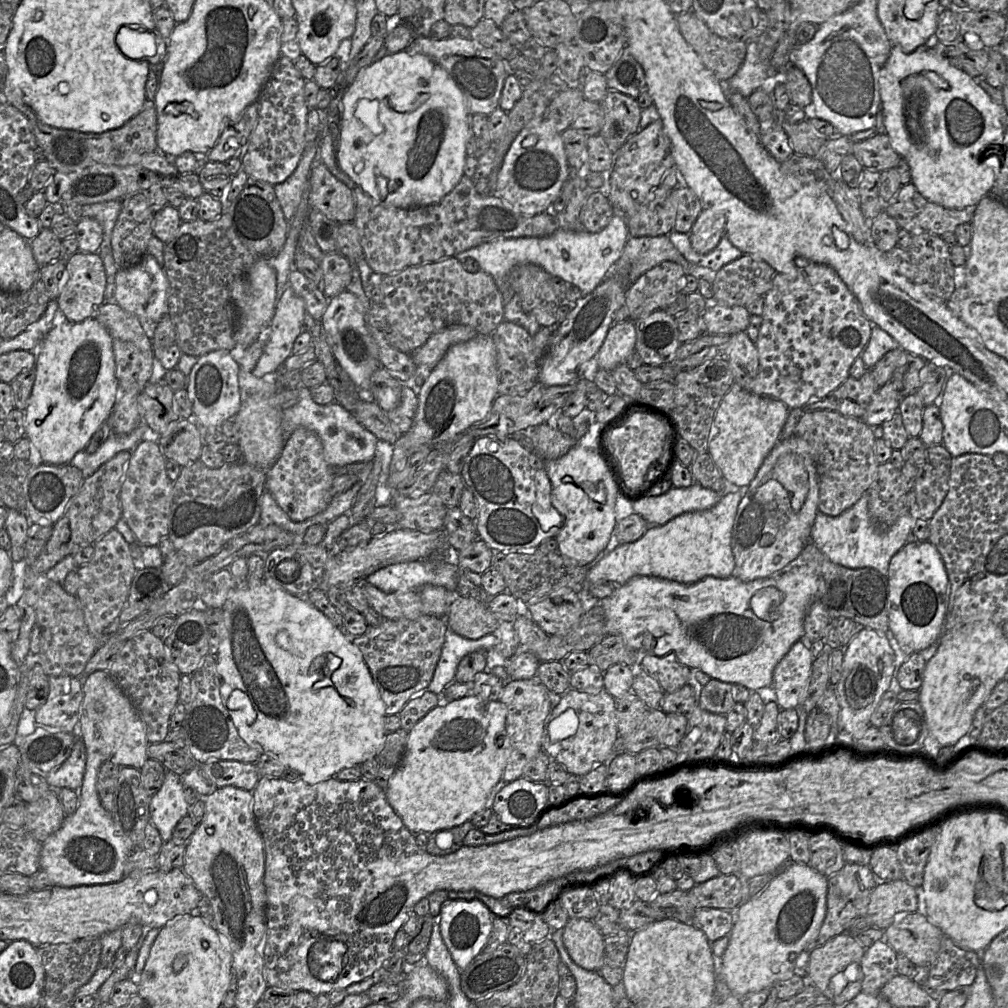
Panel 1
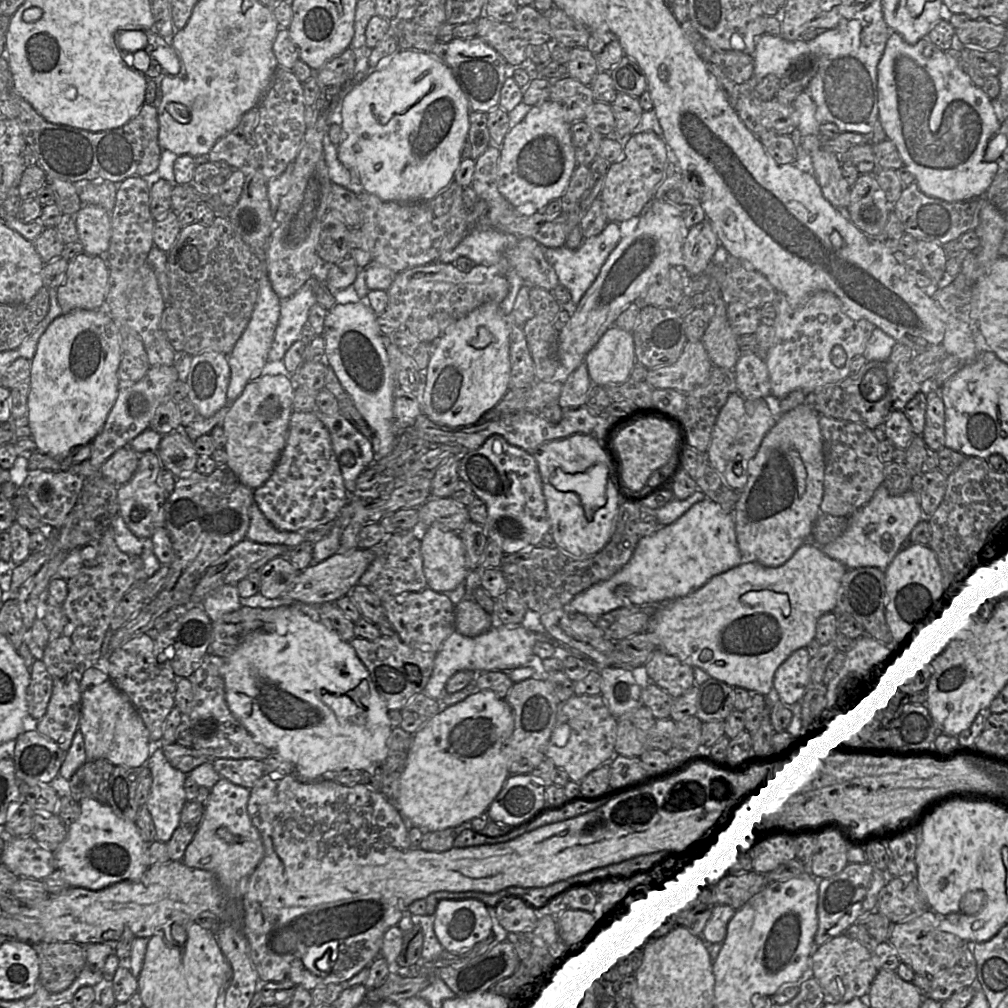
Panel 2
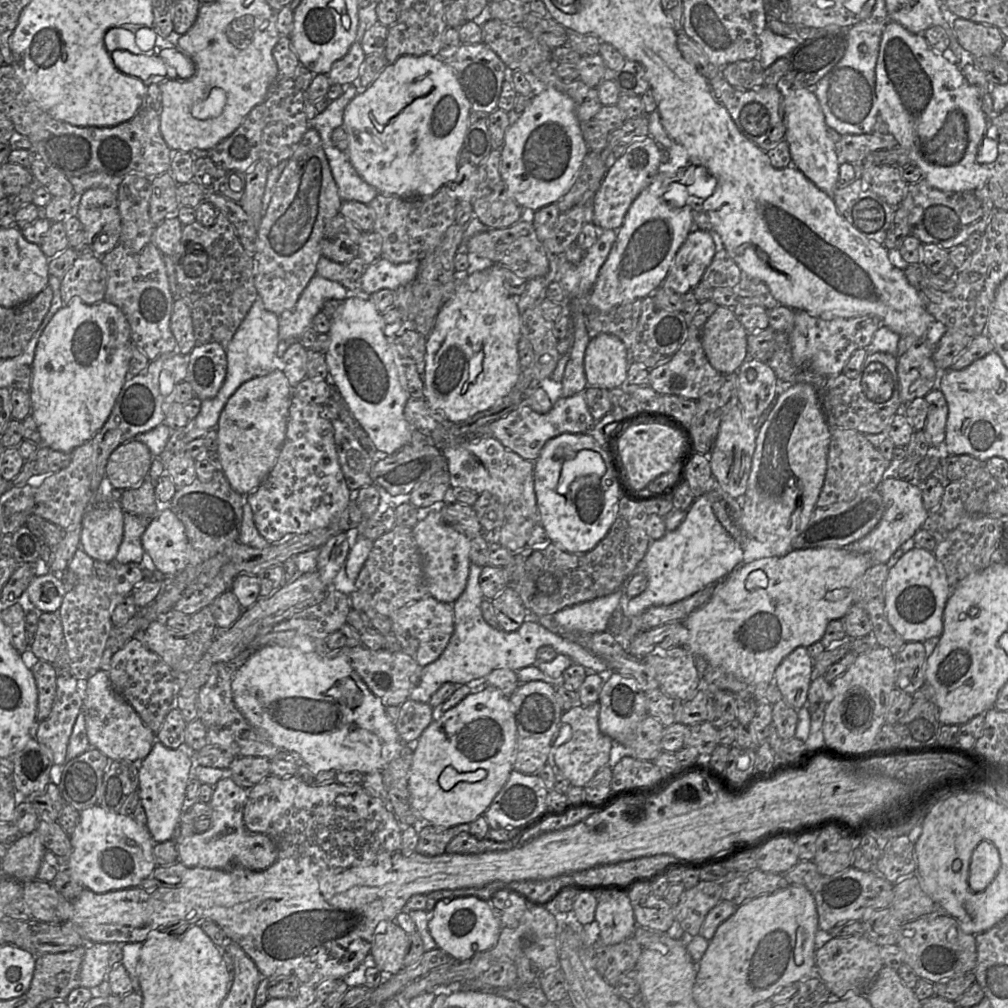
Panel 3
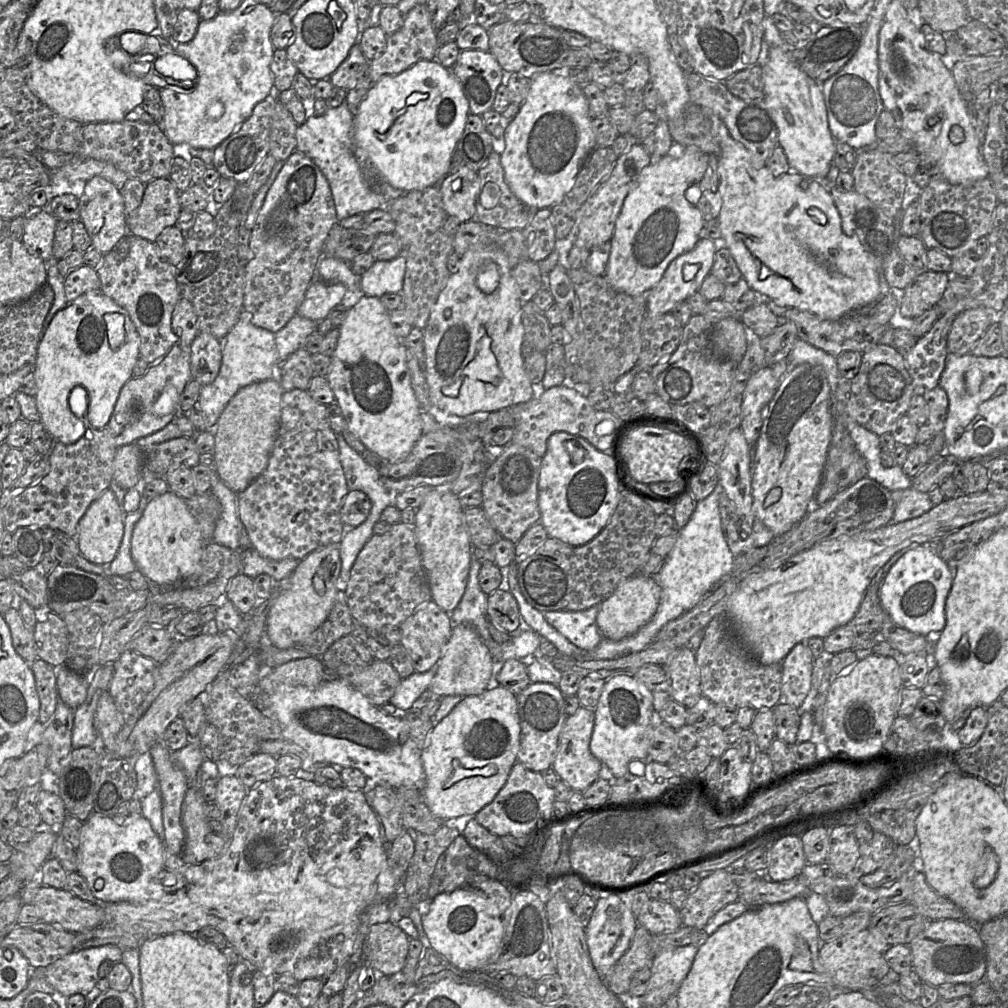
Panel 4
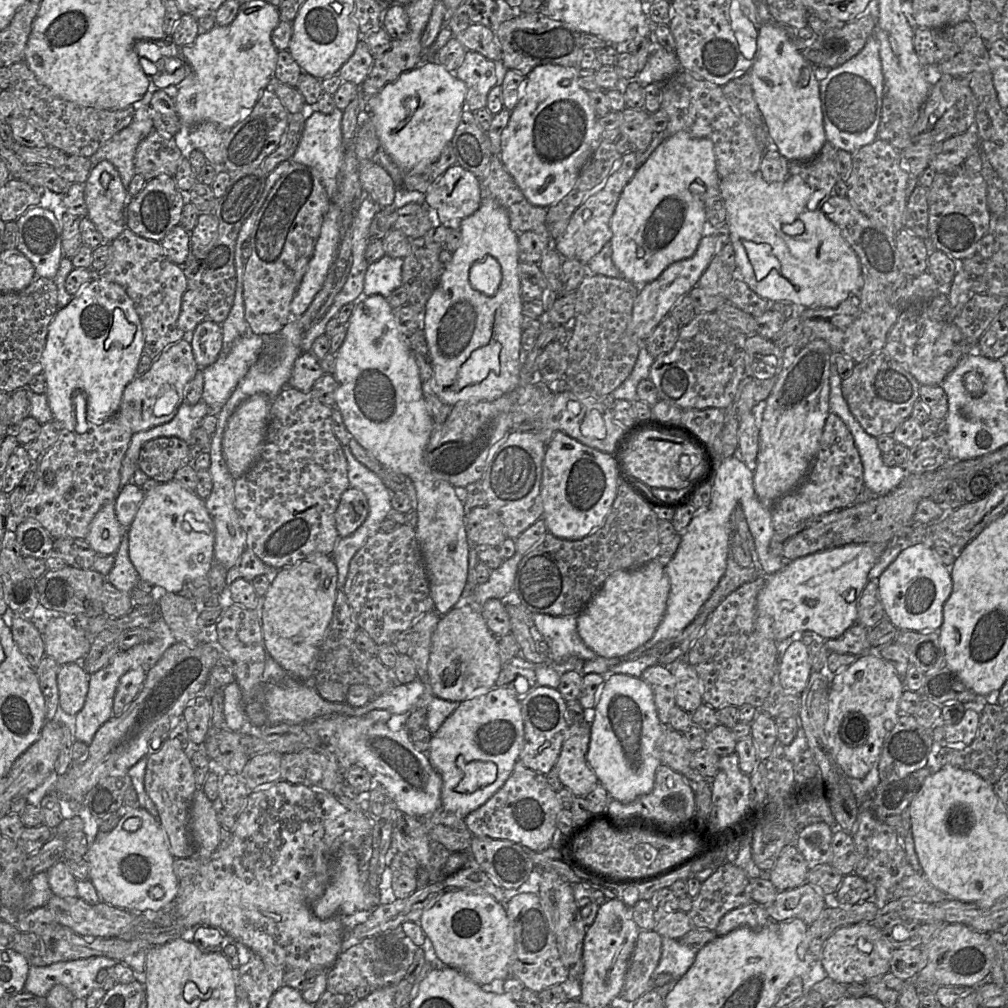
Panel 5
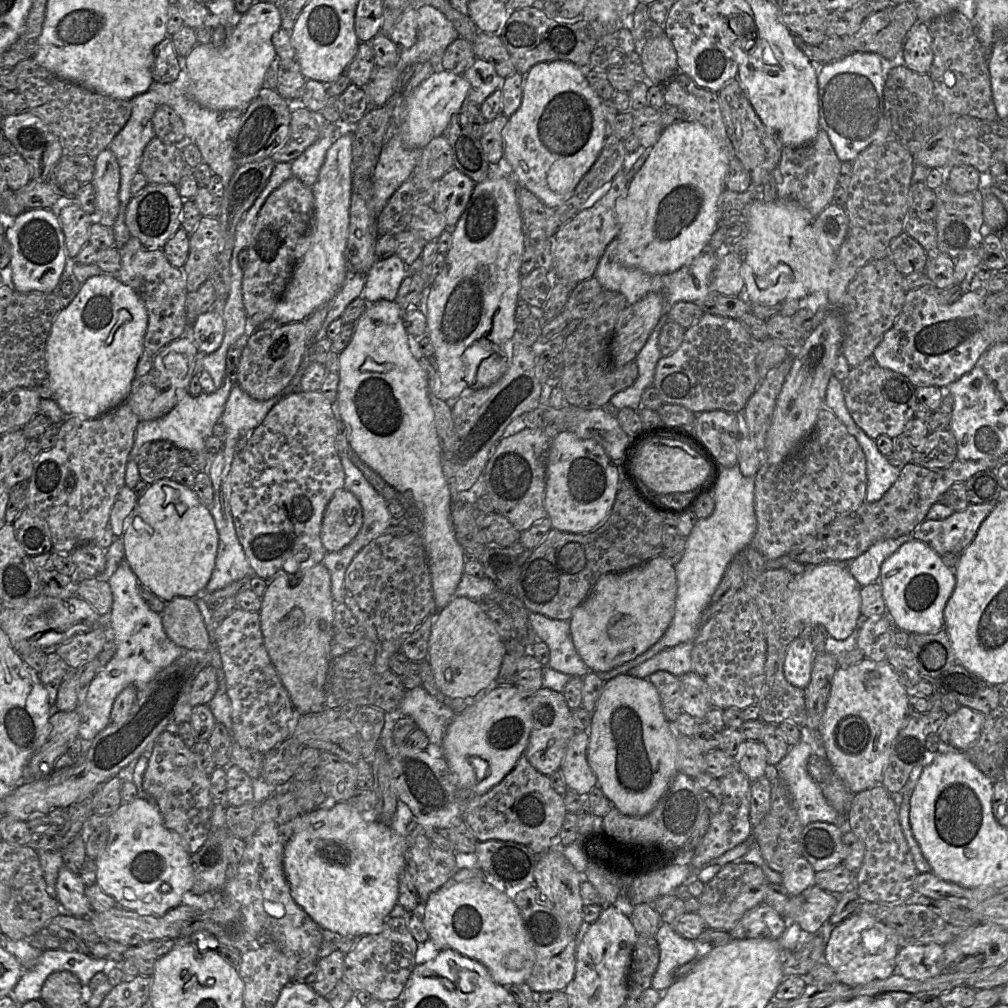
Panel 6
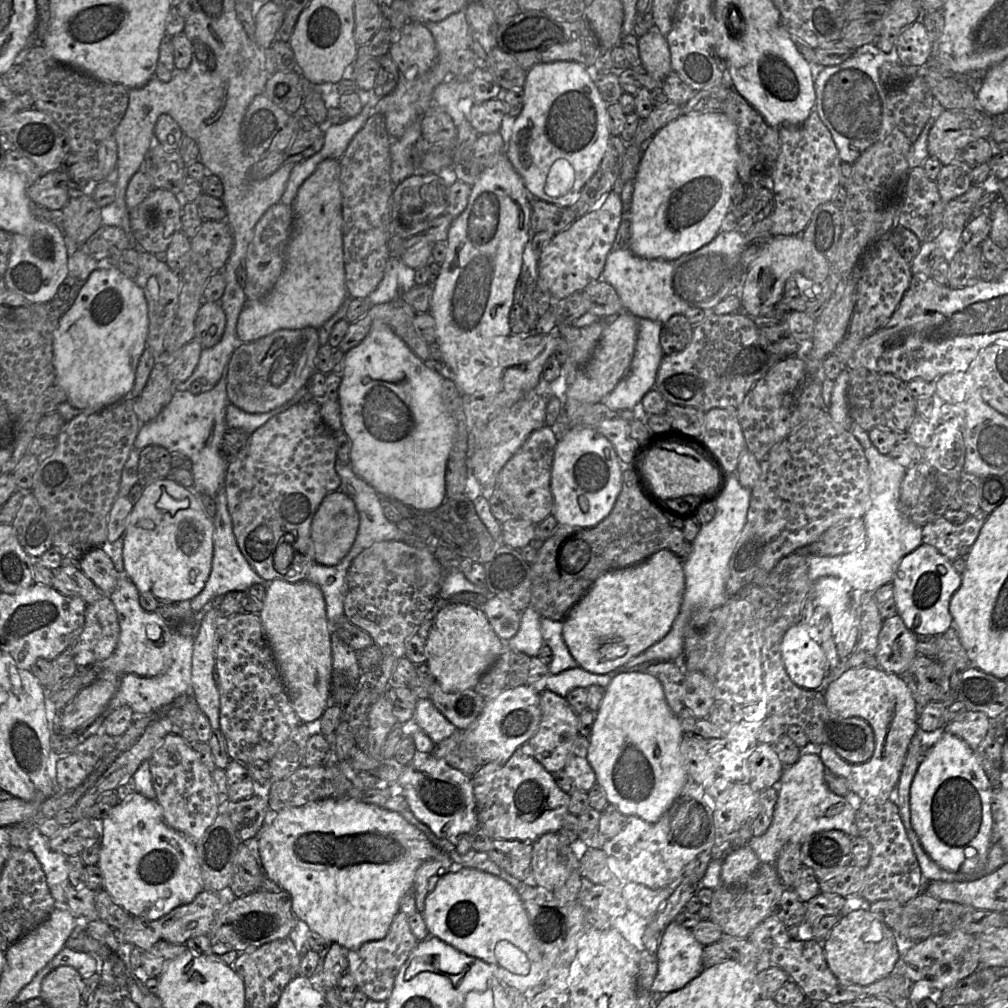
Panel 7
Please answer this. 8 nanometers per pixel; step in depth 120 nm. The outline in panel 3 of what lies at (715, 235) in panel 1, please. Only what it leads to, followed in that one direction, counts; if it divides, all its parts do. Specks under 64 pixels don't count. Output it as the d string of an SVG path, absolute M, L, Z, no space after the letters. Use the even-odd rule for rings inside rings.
M693 228L676 253L662 287L681 295L693 291L715 253L716 246L711 233Z

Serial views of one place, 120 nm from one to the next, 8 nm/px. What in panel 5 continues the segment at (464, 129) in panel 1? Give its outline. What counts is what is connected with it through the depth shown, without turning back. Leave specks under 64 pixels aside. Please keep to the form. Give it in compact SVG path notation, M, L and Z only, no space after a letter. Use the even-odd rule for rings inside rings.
M422 63L410 71L402 73L397 80L386 84L368 104L368 114L372 120L381 148L404 172L418 165L430 165L435 162L444 147L451 143L461 115L465 108L467 87L456 75L440 63Z

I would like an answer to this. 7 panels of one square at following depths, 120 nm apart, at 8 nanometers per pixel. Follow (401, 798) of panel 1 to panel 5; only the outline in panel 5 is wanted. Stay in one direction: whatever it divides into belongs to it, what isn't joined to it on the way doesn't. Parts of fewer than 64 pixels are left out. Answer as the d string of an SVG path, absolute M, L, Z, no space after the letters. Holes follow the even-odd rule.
M499 686L493 687L487 693L476 695L470 699L464 700L459 703L454 712L443 722L440 728L432 735L430 748L427 754L429 762L433 768L439 773L442 779L441 787L441 802L442 808L446 811L465 817L469 813L478 809L484 803L486 803L507 781L512 774L514 765L519 759L520 752L524 744L524 722L521 713L521 703L513 695L513 692L507 687Z

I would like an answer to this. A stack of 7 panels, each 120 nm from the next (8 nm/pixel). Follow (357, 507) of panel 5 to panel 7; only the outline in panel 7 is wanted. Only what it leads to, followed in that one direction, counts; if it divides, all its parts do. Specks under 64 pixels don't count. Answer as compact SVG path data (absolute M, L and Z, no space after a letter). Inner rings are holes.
M337 490L328 493L318 506L311 521L314 560L325 566L338 564L352 547L359 528L359 513L353 500Z

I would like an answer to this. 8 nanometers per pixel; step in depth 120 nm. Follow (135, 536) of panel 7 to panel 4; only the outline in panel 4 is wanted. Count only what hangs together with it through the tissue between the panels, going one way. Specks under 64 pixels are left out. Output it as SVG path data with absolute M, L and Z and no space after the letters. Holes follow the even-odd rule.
M168 490L149 501L136 523L131 556L136 569L147 578L161 584L174 584L195 573L205 545L199 524L185 500Z

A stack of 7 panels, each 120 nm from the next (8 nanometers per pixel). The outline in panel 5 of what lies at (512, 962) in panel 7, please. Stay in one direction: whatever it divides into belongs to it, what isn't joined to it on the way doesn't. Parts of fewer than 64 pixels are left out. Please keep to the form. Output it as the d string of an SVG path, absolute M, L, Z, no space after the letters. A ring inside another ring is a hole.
M449 891L423 912L418 923L442 965L463 973L478 985L510 976L515 953L514 932L506 907L490 895Z

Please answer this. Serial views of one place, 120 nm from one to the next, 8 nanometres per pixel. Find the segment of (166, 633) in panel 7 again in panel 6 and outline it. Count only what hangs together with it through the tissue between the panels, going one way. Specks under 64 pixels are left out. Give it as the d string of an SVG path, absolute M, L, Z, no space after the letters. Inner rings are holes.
M124 558L108 580L113 595L112 608L108 616L108 637L116 644L111 660L101 668L88 687L82 688L82 702L77 707L81 716L78 737L90 742L100 731L111 723L113 703L119 693L133 685L143 689L155 676L186 650L175 644L165 633L161 613L149 608L141 598L138 578Z

